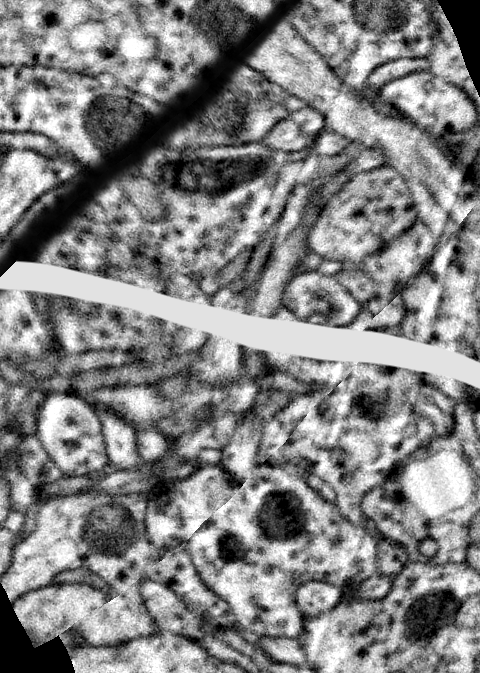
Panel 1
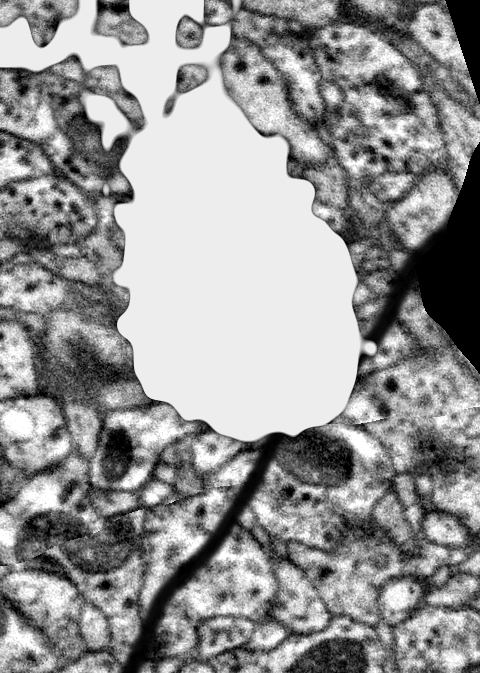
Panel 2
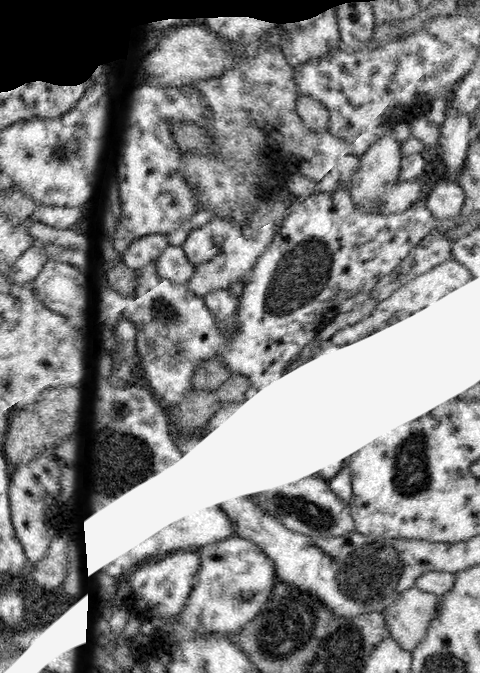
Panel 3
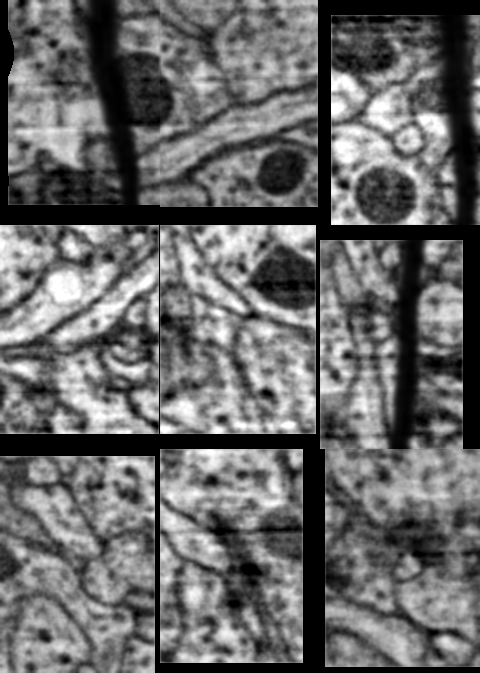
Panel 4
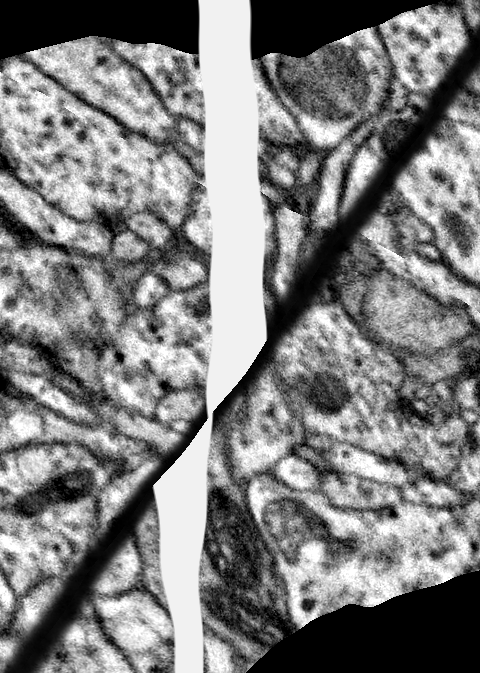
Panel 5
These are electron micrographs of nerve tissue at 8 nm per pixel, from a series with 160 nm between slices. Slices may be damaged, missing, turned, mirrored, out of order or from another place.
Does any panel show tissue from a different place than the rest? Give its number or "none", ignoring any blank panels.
none

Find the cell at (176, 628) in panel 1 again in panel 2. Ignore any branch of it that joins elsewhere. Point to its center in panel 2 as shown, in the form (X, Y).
(94, 624)

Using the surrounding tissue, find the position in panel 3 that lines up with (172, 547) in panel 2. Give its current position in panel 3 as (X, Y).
(392, 503)

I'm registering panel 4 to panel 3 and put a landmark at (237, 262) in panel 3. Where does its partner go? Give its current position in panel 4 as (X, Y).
(15, 498)

